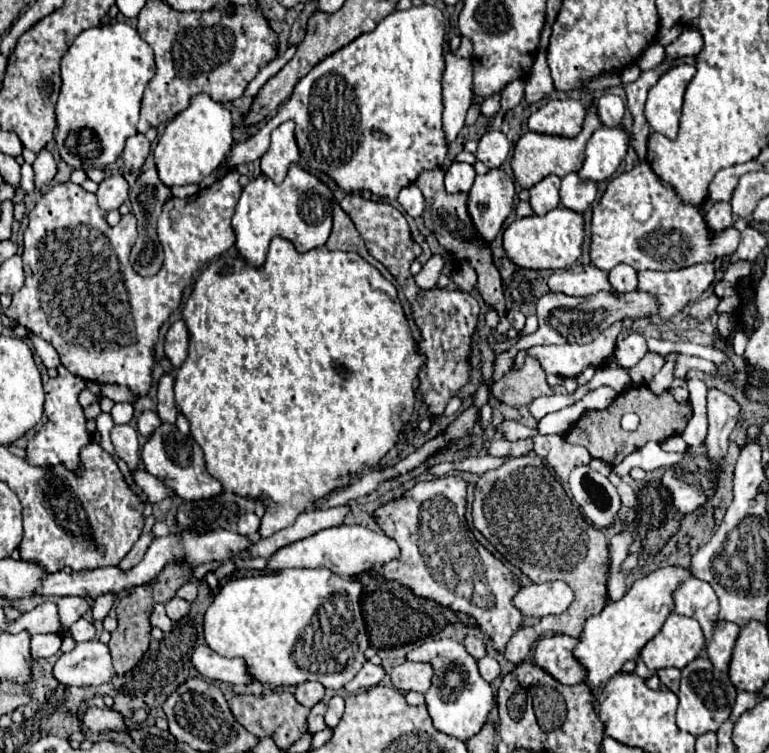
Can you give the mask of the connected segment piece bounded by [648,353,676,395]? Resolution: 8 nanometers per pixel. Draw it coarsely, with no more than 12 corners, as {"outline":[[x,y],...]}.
{"outline":[[676,353],[666,355],[666,365],[648,383],[654,395],[670,389]]}

